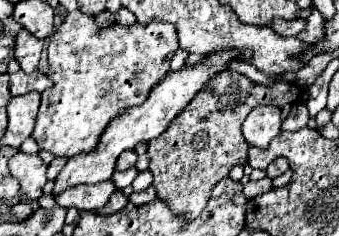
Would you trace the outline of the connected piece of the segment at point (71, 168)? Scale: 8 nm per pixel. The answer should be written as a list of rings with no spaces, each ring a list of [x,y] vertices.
[[[224,49],[224,51],[216,51],[212,55],[208,55],[208,59],[200,65],[194,65],[194,67],[182,67],[178,71],[170,71],[152,91],[150,91],[150,97],[146,99],[146,103],[142,103],[140,107],[134,107],[130,109],[128,113],[120,115],[118,119],[114,119],[106,131],[102,133],[100,137],[100,143],[98,147],[88,153],[88,155],[76,155],[72,157],[64,169],[60,171],[60,175],[56,177],[54,181],[54,189],[52,189],[52,197],[58,197],[60,191],[66,191],[70,187],[76,187],[76,185],[94,185],[94,183],[102,183],[102,181],[108,181],[114,173],[114,165],[116,165],[116,159],[120,157],[122,151],[126,149],[134,149],[138,143],[142,141],[152,141],[156,139],[158,135],[162,135],[166,131],[166,127],[170,125],[170,121],[174,119],[174,115],[178,115],[182,111],[182,107],[186,107],[192,97],[206,85],[206,81],[210,77],[214,77],[218,71],[226,69],[226,65],[232,61],[232,59],[244,59],[248,61],[250,59],[250,51],[246,51],[242,57],[236,53],[236,51],[230,51],[230,49]]]

